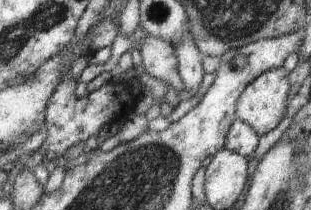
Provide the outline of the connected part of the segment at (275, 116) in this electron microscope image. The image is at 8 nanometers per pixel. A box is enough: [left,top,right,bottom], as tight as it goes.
[236,67,290,136]

